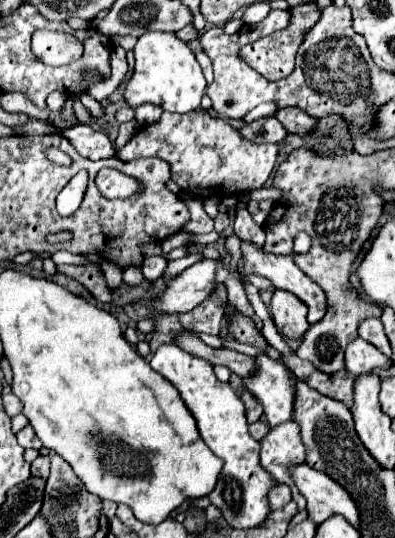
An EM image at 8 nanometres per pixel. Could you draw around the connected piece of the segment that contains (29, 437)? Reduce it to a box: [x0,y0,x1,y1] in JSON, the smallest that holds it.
[18,426,42,450]

